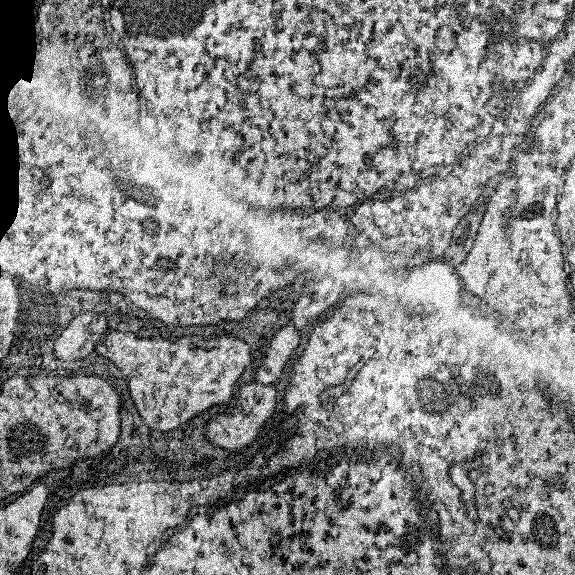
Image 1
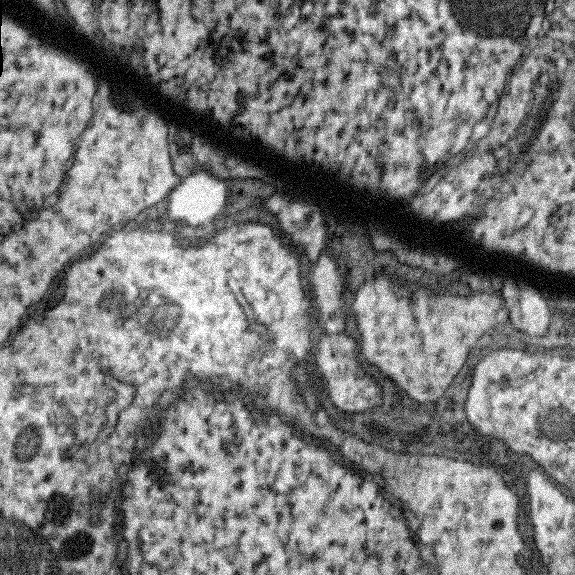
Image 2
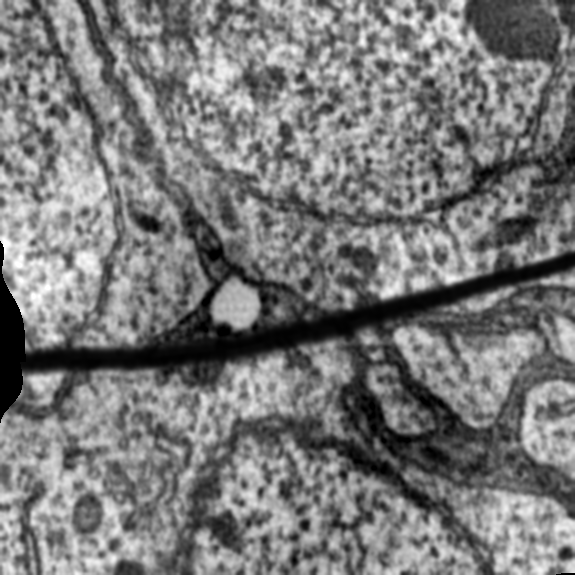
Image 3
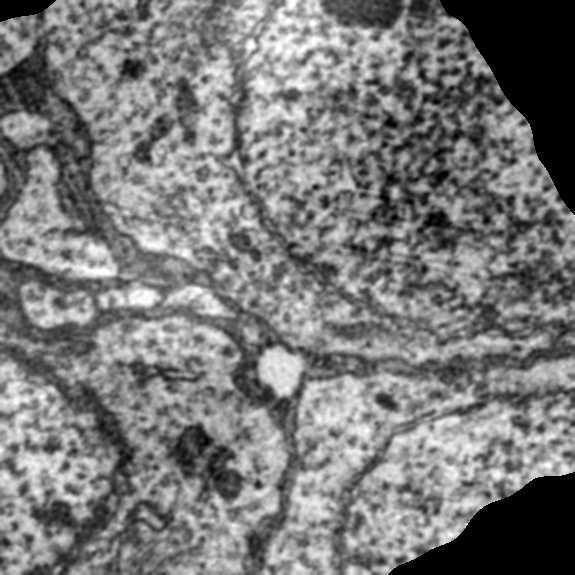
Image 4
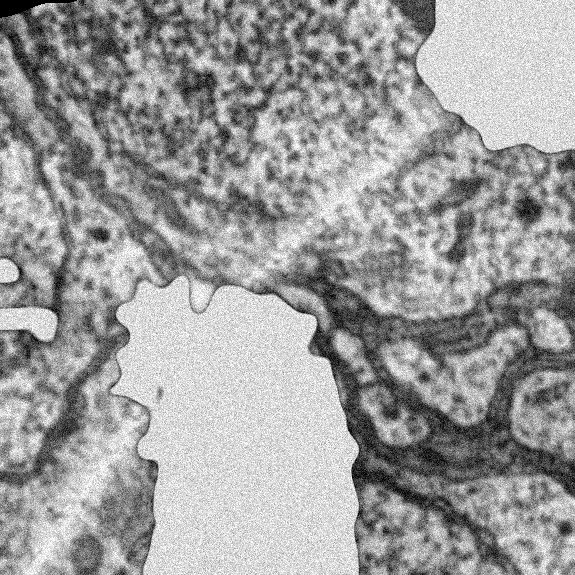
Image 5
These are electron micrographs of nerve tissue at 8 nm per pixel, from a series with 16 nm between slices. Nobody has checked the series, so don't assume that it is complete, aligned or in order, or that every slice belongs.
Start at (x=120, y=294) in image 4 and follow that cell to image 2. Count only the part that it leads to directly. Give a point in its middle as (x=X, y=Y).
(x=330, y=287)

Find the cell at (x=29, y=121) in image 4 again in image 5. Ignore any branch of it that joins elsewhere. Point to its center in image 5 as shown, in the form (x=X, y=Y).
(x=549, y=332)

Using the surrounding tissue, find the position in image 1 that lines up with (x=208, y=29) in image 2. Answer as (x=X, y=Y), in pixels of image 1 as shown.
(x=435, y=61)

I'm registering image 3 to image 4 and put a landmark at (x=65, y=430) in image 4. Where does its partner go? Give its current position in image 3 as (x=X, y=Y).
(x=291, y=467)

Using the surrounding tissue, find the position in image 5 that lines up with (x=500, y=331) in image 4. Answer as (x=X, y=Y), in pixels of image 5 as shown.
(x=82, y=101)

